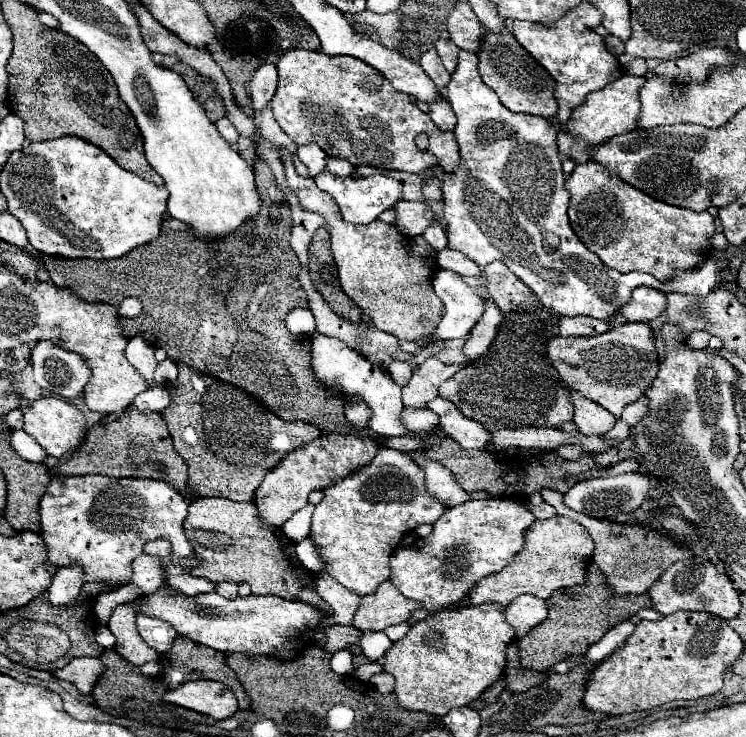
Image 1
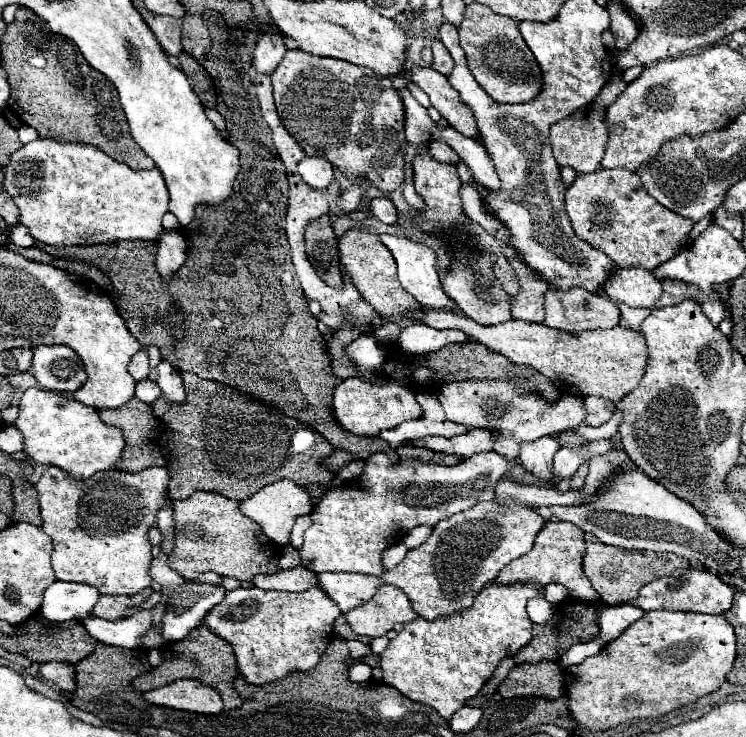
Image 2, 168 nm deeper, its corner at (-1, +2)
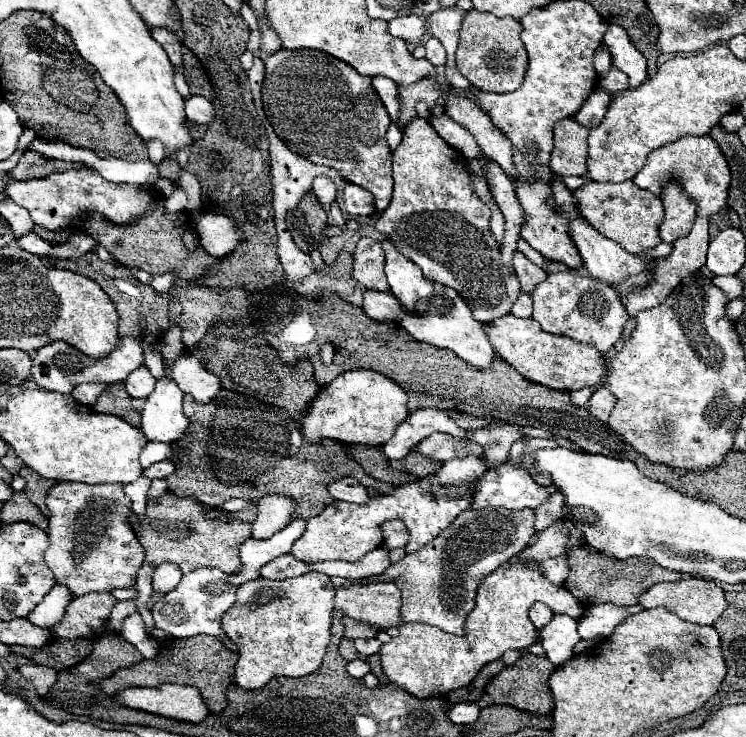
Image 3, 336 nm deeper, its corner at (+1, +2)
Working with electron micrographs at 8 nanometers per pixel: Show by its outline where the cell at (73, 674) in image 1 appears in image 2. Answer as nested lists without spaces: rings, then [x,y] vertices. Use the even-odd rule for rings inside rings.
[[[46,662],[40,666],[42,678],[56,682],[64,692],[72,692],[76,688],[76,672],[74,664],[68,662]]]

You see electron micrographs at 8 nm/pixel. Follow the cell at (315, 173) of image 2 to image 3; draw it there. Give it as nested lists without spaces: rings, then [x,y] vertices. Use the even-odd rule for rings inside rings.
[[[318,176],[318,178],[314,178],[314,182],[312,182],[312,192],[316,194],[318,202],[320,202],[322,206],[326,206],[326,208],[336,200],[336,186],[334,186],[334,182],[332,182],[328,176]]]

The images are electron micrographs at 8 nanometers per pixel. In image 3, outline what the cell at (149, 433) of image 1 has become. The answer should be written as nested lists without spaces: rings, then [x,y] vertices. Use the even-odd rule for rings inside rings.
[[[116,382],[116,384],[108,386],[106,392],[102,392],[98,402],[94,404],[94,410],[104,412],[104,414],[122,416],[128,424],[134,424],[136,428],[140,428],[140,414],[134,410],[132,398],[126,392],[122,382]]]

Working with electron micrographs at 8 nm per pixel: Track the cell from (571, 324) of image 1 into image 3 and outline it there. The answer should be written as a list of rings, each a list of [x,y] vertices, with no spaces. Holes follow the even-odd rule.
[[[578,270],[548,274],[548,278],[542,284],[538,284],[538,288],[532,292],[532,300],[534,300],[532,318],[542,326],[544,332],[568,336],[576,342],[596,348],[604,356],[620,340],[622,326],[628,320],[628,312],[620,302],[616,290]]]

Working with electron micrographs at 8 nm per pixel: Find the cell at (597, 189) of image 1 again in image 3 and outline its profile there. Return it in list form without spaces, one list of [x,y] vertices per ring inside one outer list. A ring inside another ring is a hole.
[[[632,180],[620,184],[588,182],[582,188],[574,190],[574,196],[578,200],[578,210],[588,220],[588,224],[592,224],[598,232],[602,232],[602,236],[618,242],[630,254],[640,254],[660,244],[658,226],[664,218],[664,206],[650,192],[634,186]]]

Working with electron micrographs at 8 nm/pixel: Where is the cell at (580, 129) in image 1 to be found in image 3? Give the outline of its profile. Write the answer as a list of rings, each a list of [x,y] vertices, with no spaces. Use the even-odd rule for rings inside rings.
[[[574,118],[558,120],[554,126],[554,150],[550,160],[550,170],[558,176],[582,176],[586,172],[586,136],[588,128],[582,128],[576,124]]]

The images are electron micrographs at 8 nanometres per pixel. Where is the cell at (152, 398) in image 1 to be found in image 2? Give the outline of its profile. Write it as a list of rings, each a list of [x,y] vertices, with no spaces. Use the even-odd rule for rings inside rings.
[[[142,380],[142,382],[136,384],[136,398],[146,402],[146,404],[152,404],[154,400],[158,400],[160,394],[162,394],[160,386],[152,380]]]

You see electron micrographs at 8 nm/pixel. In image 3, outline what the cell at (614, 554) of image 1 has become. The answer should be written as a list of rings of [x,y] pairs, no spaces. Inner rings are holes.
[[[586,546],[572,548],[570,556],[570,574],[564,582],[566,590],[570,590],[584,608],[596,606],[596,604],[616,604],[616,606],[632,606],[638,604],[638,598],[642,592],[646,592],[650,586],[658,582],[674,582],[680,580],[680,572],[670,572],[664,568],[658,568],[656,564],[650,564],[642,558],[630,558],[630,560],[610,560],[610,556],[602,556],[602,552]]]

